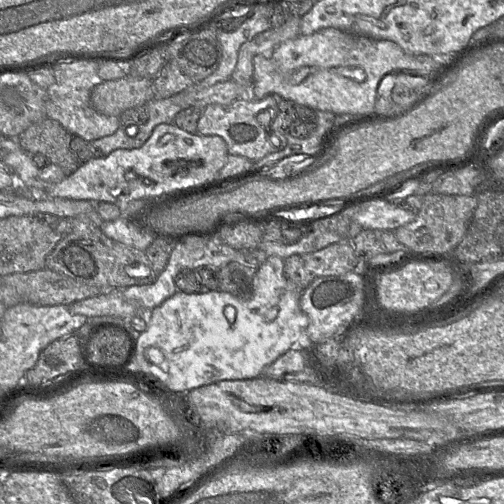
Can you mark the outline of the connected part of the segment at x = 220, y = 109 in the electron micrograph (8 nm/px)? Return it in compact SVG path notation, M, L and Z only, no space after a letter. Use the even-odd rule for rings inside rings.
M268 95L256 100L238 99L230 104L211 104L205 107L197 124L197 133L204 136L219 136L226 142L228 155L238 155L251 162L283 150L287 145L285 131L280 128L280 112L276 99Z

